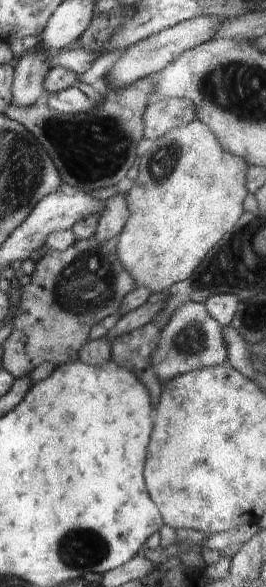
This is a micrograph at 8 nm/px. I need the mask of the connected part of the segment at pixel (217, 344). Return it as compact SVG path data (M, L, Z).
M185 301L178 306L161 327L159 344L151 357L153 368L162 382L194 370L227 363L227 345L221 329L202 302Z

